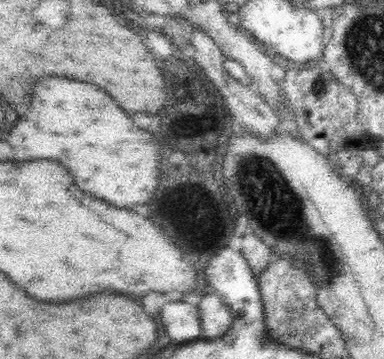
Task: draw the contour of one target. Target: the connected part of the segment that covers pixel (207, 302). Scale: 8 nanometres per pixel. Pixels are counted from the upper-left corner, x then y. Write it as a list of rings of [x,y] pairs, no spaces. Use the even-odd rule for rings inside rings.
[[[208,289],[199,305],[202,339],[219,340],[226,336],[233,326],[233,313],[221,297]]]

